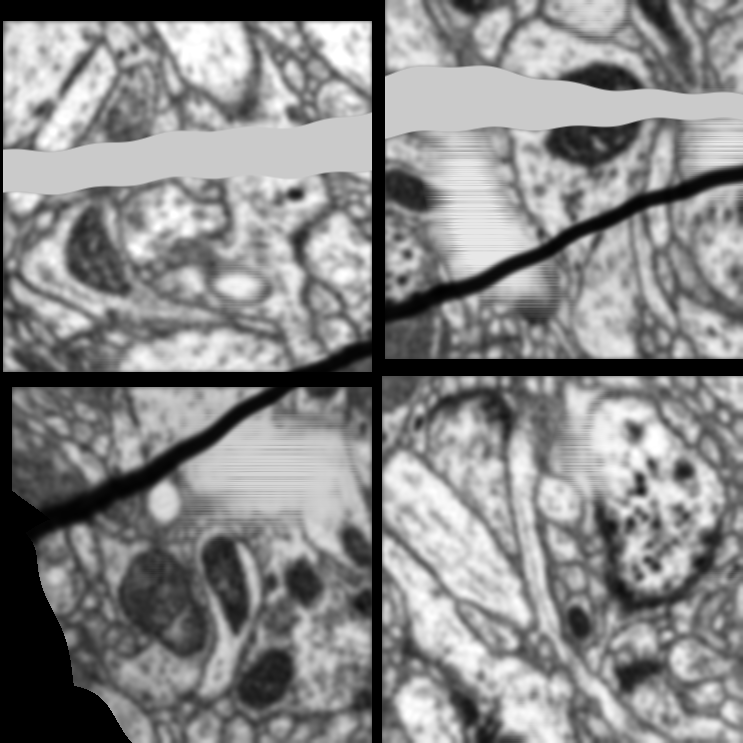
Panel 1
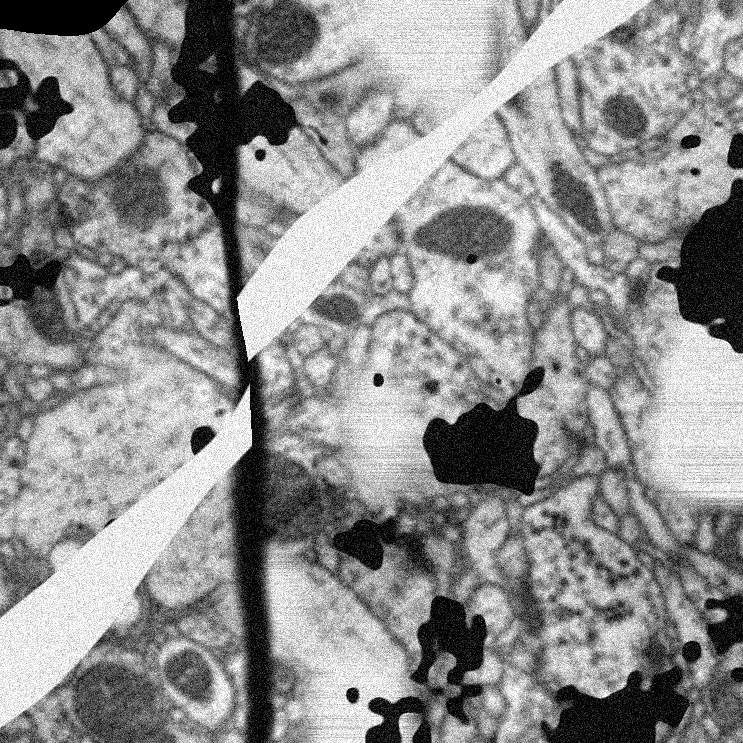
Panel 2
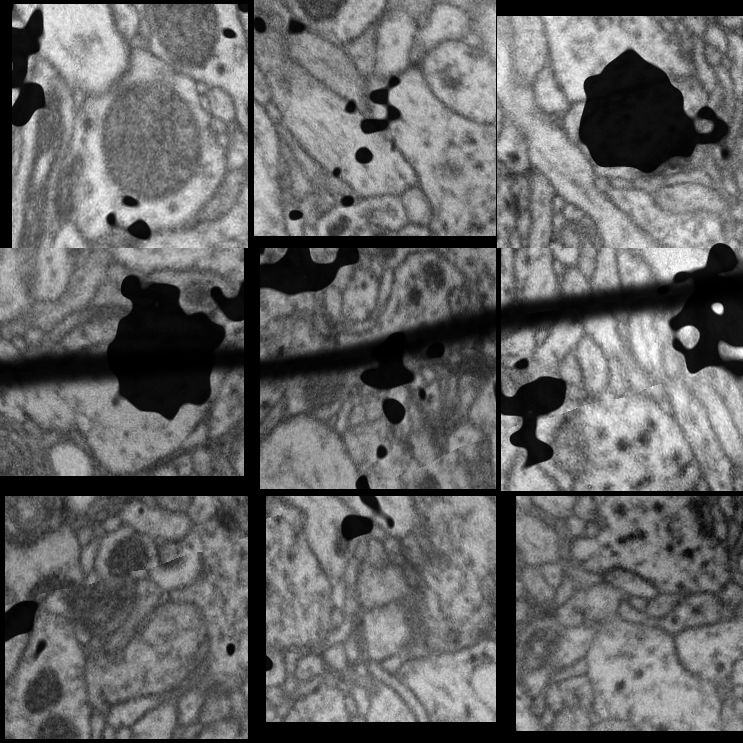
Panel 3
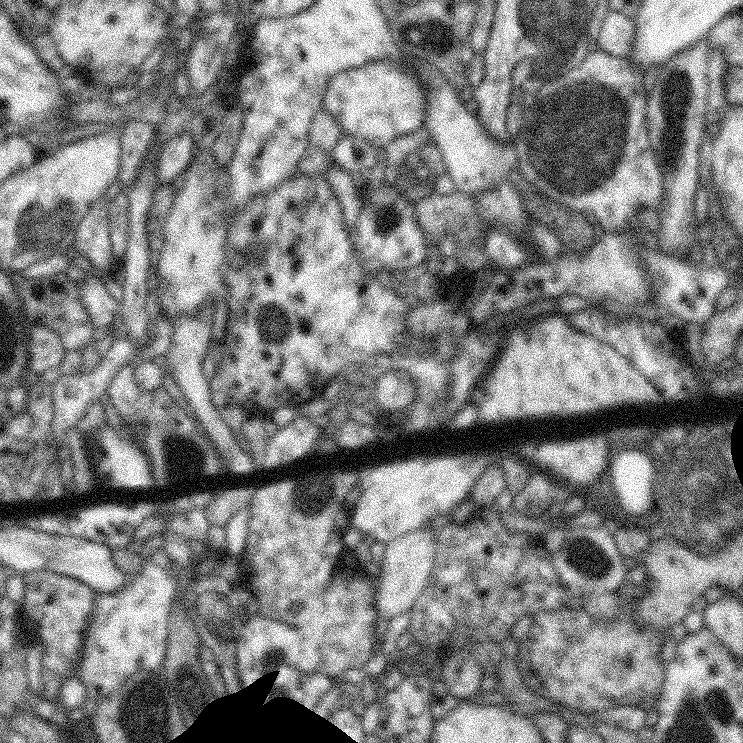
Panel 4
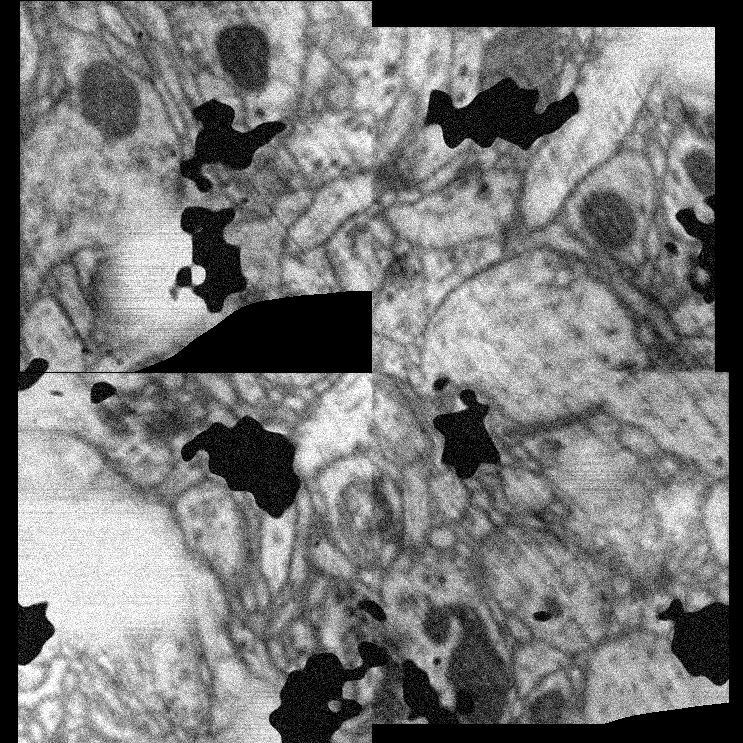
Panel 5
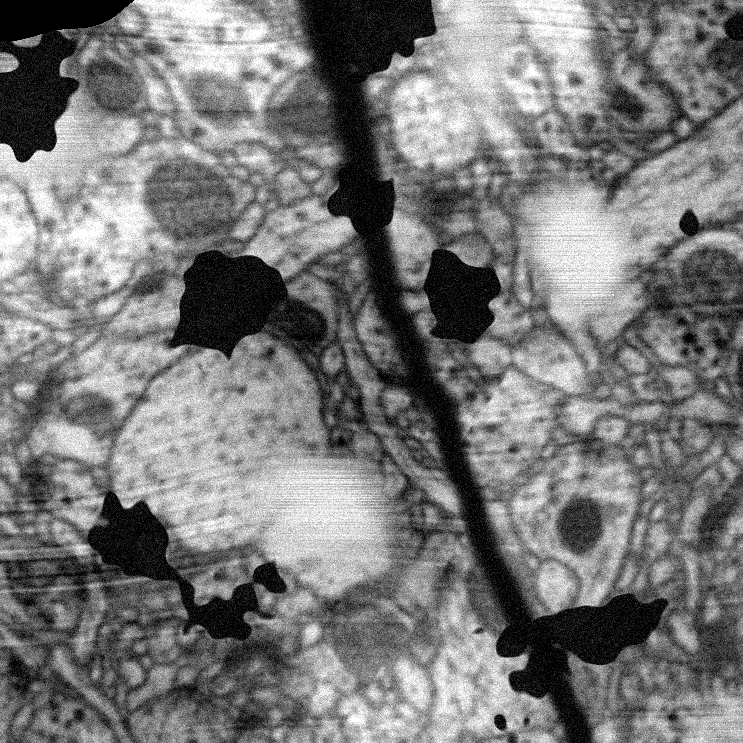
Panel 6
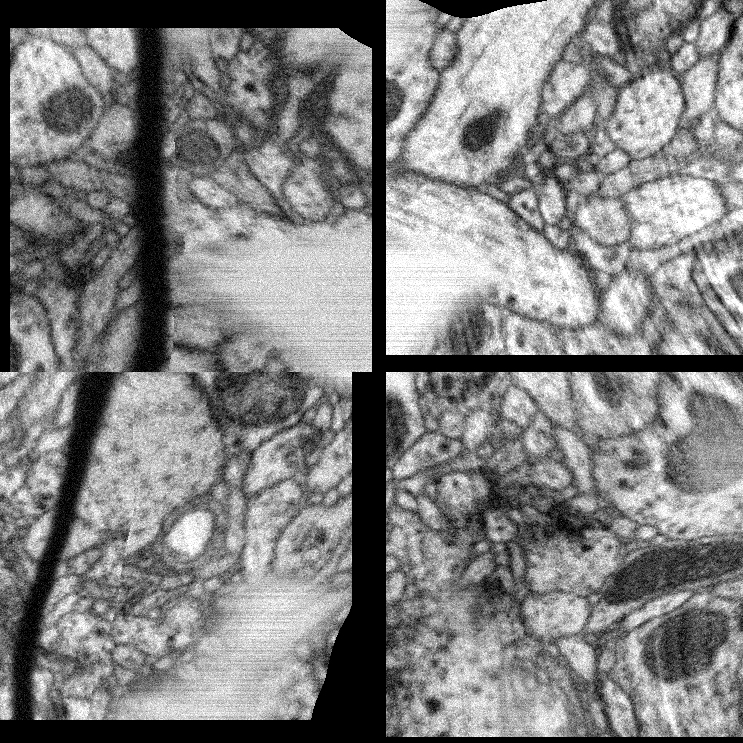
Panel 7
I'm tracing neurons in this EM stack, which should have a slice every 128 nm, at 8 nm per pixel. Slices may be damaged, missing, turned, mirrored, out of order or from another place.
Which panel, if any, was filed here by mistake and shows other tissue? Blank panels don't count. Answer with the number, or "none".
none

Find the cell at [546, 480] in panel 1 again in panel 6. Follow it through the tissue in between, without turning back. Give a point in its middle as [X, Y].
[557, 589]

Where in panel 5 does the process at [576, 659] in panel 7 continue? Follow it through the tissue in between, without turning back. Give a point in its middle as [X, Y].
[252, 48]

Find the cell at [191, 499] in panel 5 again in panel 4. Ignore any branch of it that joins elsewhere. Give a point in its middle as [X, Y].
[192, 255]

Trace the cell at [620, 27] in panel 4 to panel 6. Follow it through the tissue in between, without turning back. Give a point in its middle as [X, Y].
[114, 137]

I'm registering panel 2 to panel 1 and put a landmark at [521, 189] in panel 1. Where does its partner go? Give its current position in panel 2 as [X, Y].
[413, 293]

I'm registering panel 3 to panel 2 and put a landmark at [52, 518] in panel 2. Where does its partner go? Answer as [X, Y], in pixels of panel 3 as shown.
[51, 404]

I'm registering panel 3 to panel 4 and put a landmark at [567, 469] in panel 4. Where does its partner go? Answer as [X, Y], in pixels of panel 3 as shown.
[134, 451]

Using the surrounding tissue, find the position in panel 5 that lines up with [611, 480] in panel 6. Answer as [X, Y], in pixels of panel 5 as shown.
[270, 25]

